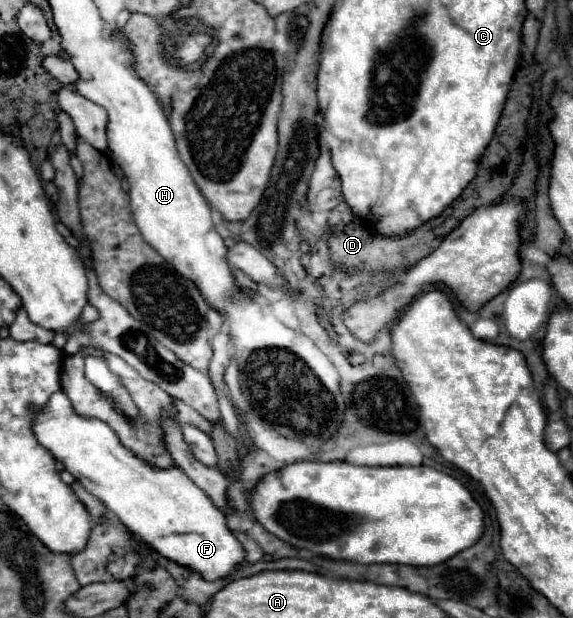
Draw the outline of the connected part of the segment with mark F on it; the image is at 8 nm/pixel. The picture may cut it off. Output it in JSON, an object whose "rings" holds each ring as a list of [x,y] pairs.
{"rings":[[[62,390],[54,392],[42,408],[34,408],[32,432],[110,514],[162,558],[198,572],[204,580],[222,580],[246,562],[246,552],[228,530],[226,516],[180,468],[156,470],[142,462],[120,444],[106,422],[76,414]]]}

